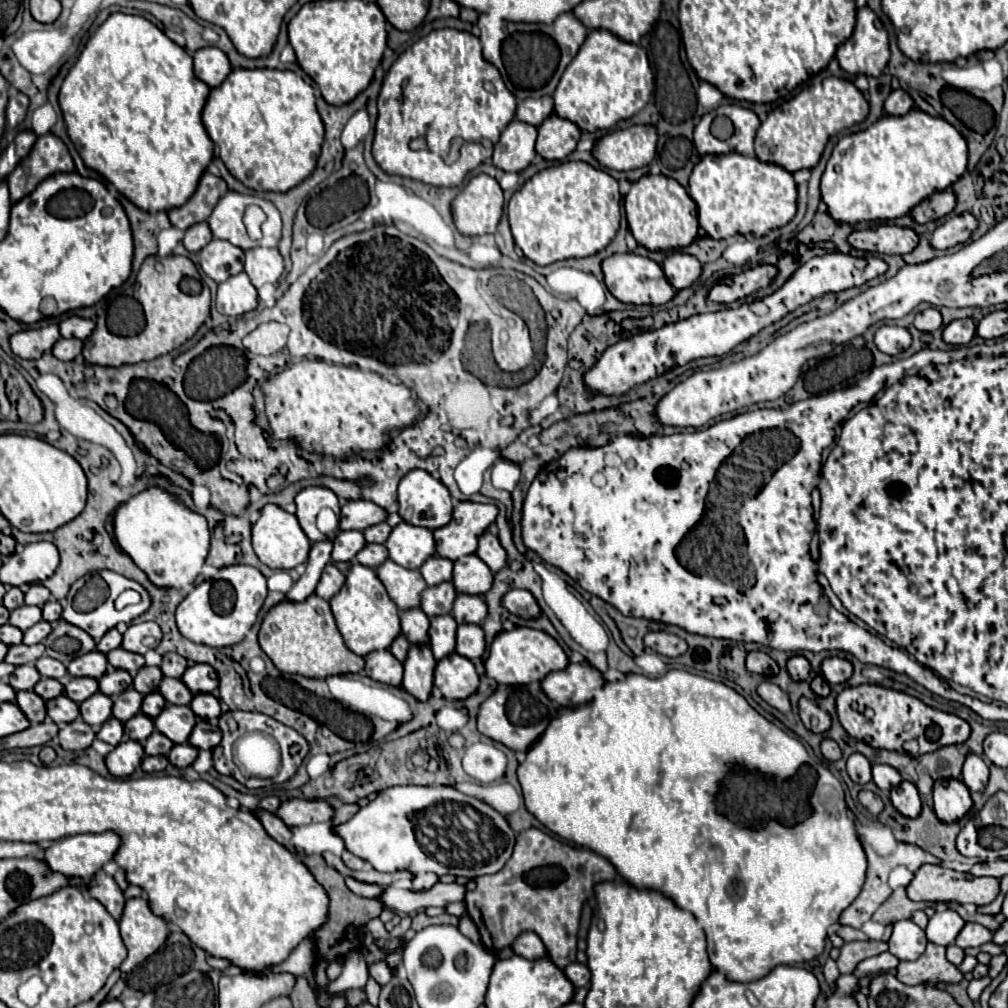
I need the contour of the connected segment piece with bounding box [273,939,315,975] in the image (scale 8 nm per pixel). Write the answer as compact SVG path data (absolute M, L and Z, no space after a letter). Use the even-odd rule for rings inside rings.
M305 939L287 961L283 961L281 965L277 965L273 971L287 971L293 975L311 975L315 965L315 943L311 939Z

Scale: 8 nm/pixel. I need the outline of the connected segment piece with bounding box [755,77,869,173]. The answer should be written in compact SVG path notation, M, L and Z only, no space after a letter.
M829 77L821 85L807 87L793 99L775 107L761 123L755 139L755 157L763 163L775 163L789 173L813 169L831 135L861 123L869 113L869 103L863 93L845 79Z

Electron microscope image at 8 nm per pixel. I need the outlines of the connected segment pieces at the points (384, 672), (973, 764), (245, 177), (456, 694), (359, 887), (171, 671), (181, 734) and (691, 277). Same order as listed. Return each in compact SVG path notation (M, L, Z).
M373 651L365 657L365 675L393 687L401 687L403 665L393 657L391 651Z
M969 753L963 763L963 781L971 791L983 791L989 781L989 767L981 755Z
M233 69L217 89L211 89L203 125L229 173L255 191L287 193L303 183L313 173L323 143L313 87L293 71Z
M451 653L449 657L437 663L435 687L447 699L457 699L457 701L467 699L479 687L479 675L475 671L475 665L467 657Z
M347 877L345 883L347 883L349 889L351 889L355 895L359 895L359 897L377 897L377 895L381 895L381 893L385 891L381 885L361 883L361 881L355 881L355 879L351 879L351 877Z
M165 653L163 655L163 663L161 663L161 671L165 677L175 677L179 679L187 669L187 659L181 657L179 653Z
M165 705L153 719L155 729L167 735L173 743L185 743L195 725L195 713L187 705Z
M673 253L663 261L663 271L669 279L669 283L681 291L685 287L691 287L699 275L701 275L701 263L697 257L687 253Z

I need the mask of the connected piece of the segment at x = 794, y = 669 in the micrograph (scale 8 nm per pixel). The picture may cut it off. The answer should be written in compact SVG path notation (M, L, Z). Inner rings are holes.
M795 655L787 661L787 669L789 669L789 675L795 679L795 681L807 681L809 679L809 661L801 655Z

